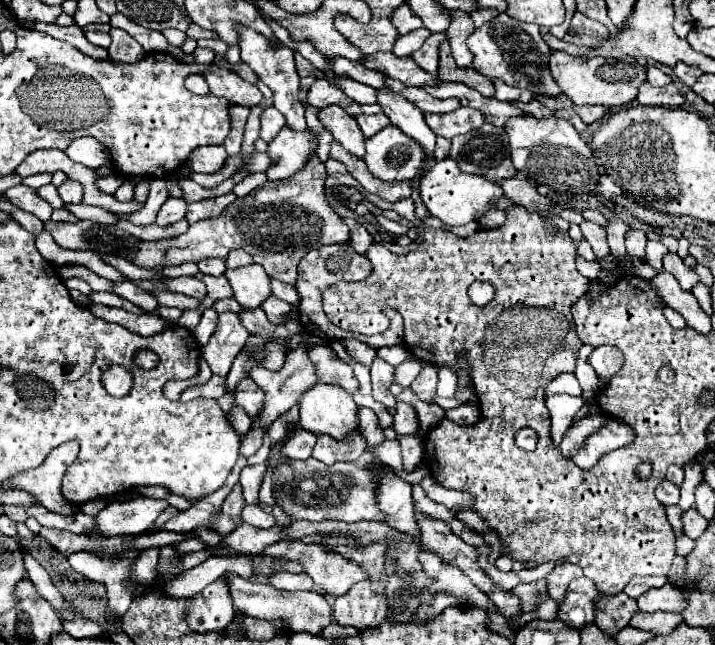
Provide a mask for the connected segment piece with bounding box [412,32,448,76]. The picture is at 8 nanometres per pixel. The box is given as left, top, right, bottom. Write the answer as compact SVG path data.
M446 32L432 34L432 36L424 42L424 46L412 54L414 62L416 62L418 66L422 66L426 72L434 74L434 76L436 76L436 72L438 72L438 48L440 48L440 44L442 44L444 40L448 40Z

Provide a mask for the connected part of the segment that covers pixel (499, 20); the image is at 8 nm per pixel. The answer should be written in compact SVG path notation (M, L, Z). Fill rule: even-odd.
M498 14L468 38L468 48L474 54L472 68L486 78L496 78L516 88L528 88L532 94L542 94L548 98L562 94L548 70L552 50L542 40L540 28L536 24L518 22L508 14Z

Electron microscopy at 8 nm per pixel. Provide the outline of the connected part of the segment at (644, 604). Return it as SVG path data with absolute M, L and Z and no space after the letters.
M664 584L662 588L652 588L644 596L638 598L638 606L644 612L676 612L682 614L686 608L686 600L680 594L680 590L674 590L670 584Z

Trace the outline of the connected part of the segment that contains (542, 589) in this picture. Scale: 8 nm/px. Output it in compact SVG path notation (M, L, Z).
M538 580L538 582L528 582L528 584L518 584L514 592L522 598L522 612L536 610L536 604L548 596L548 582Z

